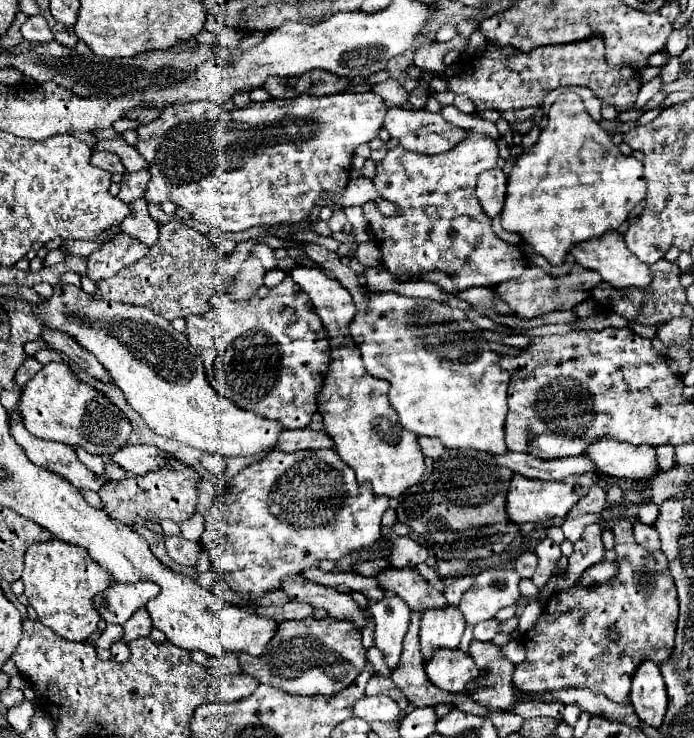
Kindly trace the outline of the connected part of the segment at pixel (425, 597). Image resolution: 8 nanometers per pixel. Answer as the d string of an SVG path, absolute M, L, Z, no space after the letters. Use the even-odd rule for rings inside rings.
M388 566L380 570L374 578L382 590L390 590L400 596L412 610L422 612L426 608L446 606L444 594L438 592L428 580L424 580L414 566Z

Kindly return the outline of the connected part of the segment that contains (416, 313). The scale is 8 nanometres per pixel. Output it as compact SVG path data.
M378 292L378 294L366 294L366 312L356 312L354 320L350 322L350 336L352 340L356 342L356 346L360 348L362 352L362 360L364 360L364 366L366 370L376 376L376 378L384 378L390 382L390 402L392 402L392 408L398 410L400 414L400 424L406 426L410 432L418 434L418 436L436 436L442 440L442 444L446 448L476 448L476 450L482 450L482 452L490 452L490 454L502 454L506 452L506 444L504 444L504 418L506 418L506 412L508 412L508 406L506 406L506 392L508 392L508 384L510 384L510 372L500 368L500 354L494 352L490 348L490 342L482 336L480 328L476 328L468 318L466 318L466 312L460 310L460 308L452 308L444 302L434 302L430 298L410 298L410 296L402 296L402 294L396 294L396 292Z

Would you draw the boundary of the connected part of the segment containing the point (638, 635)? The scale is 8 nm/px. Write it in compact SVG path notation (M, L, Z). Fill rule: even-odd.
M622 518L614 524L612 528L612 534L614 534L614 540L616 540L616 546L614 546L614 552L618 554L616 556L616 564L618 564L618 574L614 578L610 578L608 582L602 582L602 584L594 584L594 586L584 586L584 584L576 584L574 588L570 590L562 590L558 594L554 594L550 598L550 602L544 604L544 610L536 622L536 626L532 630L528 630L524 634L524 646L526 646L526 660L522 664L516 666L516 672L514 672L514 688L524 692L524 694L546 694L546 692L556 692L556 690L562 690L562 688L586 688L586 690L592 690L592 692L600 692L604 694L606 698L612 698L612 702L620 702L620 704L626 704L628 702L628 696L630 696L630 682L632 682L632 674L636 672L636 666L640 666L640 662L644 660L652 660L656 664L664 662L670 654L672 654L672 648L674 648L674 636L676 636L676 620L678 620L678 594L676 594L676 586L672 582L672 574L668 570L668 560L664 558L664 552L662 550L656 550L656 552L650 552L646 550L644 546L640 546L636 540L634 540L634 532L632 532L632 520L630 518Z

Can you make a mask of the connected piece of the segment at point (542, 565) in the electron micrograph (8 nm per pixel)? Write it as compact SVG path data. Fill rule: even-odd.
M544 538L536 546L536 556L538 556L538 568L532 576L532 582L536 586L544 586L548 582L552 570L556 568L558 560L562 558L562 552L560 552L558 544L554 544L550 538Z

